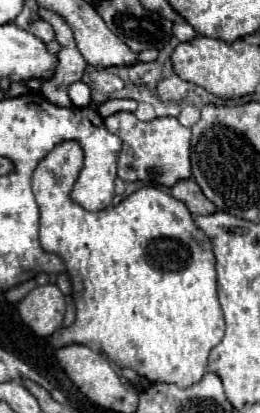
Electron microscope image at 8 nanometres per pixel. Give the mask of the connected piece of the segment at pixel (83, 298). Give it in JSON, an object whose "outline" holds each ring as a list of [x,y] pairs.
{"outline":[[[62,141],[38,163],[38,167],[32,175],[32,191],[34,191],[36,203],[40,207],[40,245],[42,245],[42,249],[46,249],[50,253],[58,253],[64,259],[68,275],[72,279],[72,299],[74,299],[74,305],[76,305],[76,321],[70,327],[58,329],[50,337],[52,345],[56,349],[68,347],[68,345],[86,345],[94,351],[102,351],[118,367],[130,367],[140,377],[146,377],[152,383],[162,381],[162,383],[174,383],[174,385],[182,385],[182,387],[190,387],[190,385],[198,383],[204,377],[204,373],[208,371],[208,355],[210,355],[212,347],[216,347],[222,341],[224,331],[226,331],[224,315],[222,315],[218,295],[216,295],[216,271],[214,271],[214,253],[212,253],[210,239],[204,235],[202,229],[196,227],[196,223],[194,223],[190,211],[186,209],[186,205],[178,199],[174,199],[168,193],[164,193],[158,187],[142,187],[136,193],[132,193],[130,197],[126,197],[124,201],[120,201],[118,205],[96,211],[96,213],[90,213],[90,211],[82,209],[70,197],[72,187],[74,187],[82,167],[84,167],[84,151],[82,151],[80,143],[78,141]]]}

